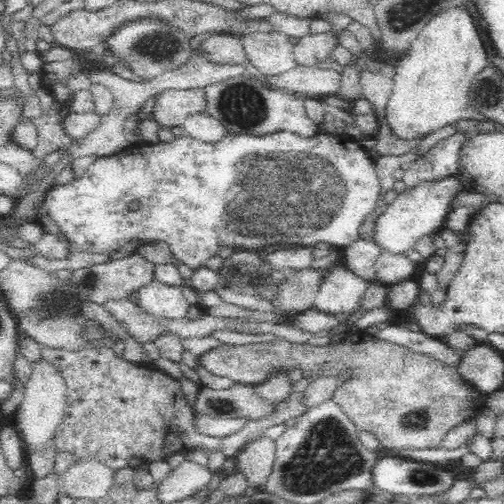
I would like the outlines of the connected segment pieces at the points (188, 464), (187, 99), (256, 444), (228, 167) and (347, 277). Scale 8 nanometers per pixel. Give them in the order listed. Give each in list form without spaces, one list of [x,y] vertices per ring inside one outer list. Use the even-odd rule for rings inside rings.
[[[182,460],[176,468],[170,470],[161,481],[159,493],[164,502],[174,502],[190,496],[205,487],[211,474],[210,470],[198,462]]]
[[[166,88],[156,97],[152,118],[160,127],[182,125],[190,115],[207,111],[205,88]]]
[[[261,435],[240,448],[236,454],[237,466],[248,475],[249,485],[256,486],[257,490],[264,489],[276,451],[276,441],[266,435]]]
[[[276,130],[268,134],[236,134],[226,135],[216,144],[208,144],[199,139],[192,138],[190,135],[176,137],[170,142],[158,142],[156,144],[147,143],[144,140],[134,144],[128,144],[118,152],[111,153],[108,156],[100,156],[95,160],[84,173],[84,176],[73,179],[64,185],[54,185],[47,192],[44,201],[47,204],[49,213],[53,221],[69,232],[76,249],[85,248],[86,250],[96,250],[101,258],[104,251],[115,252],[121,245],[130,241],[133,237],[140,240],[141,244],[166,242],[171,252],[192,269],[198,269],[205,266],[206,260],[218,254],[220,245],[235,246],[241,245],[244,248],[258,248],[258,246],[276,245],[290,246],[292,244],[314,245],[318,242],[330,243],[334,247],[347,246],[356,236],[359,235],[359,227],[363,220],[366,220],[367,214],[375,206],[378,194],[380,194],[380,182],[376,173],[376,158],[370,156],[369,148],[366,148],[361,141],[353,136],[346,134],[328,134],[318,130],[312,136],[302,136],[289,130]],[[138,202],[136,210],[130,210],[130,204]]]
[[[336,267],[323,278],[313,308],[330,316],[351,317],[366,286],[367,281],[347,267]]]

